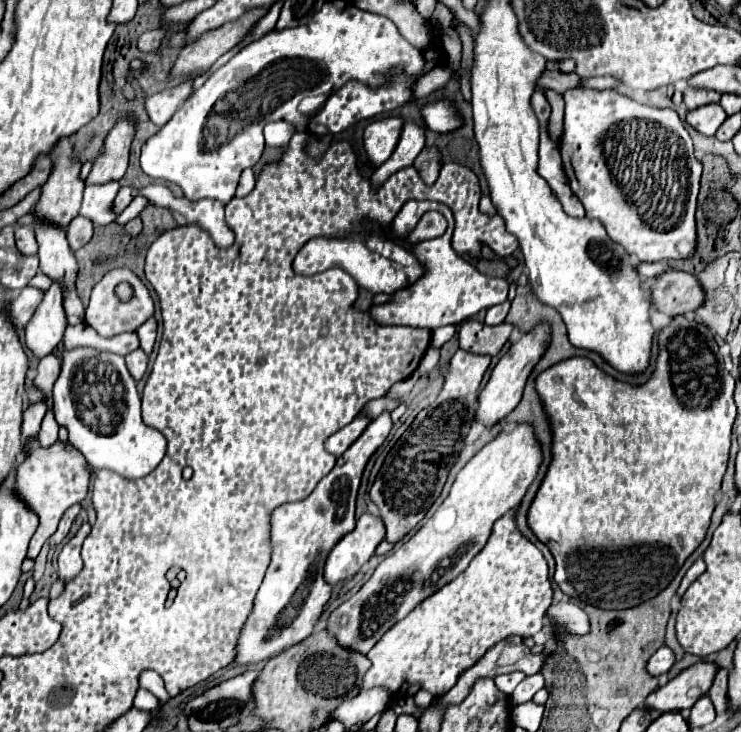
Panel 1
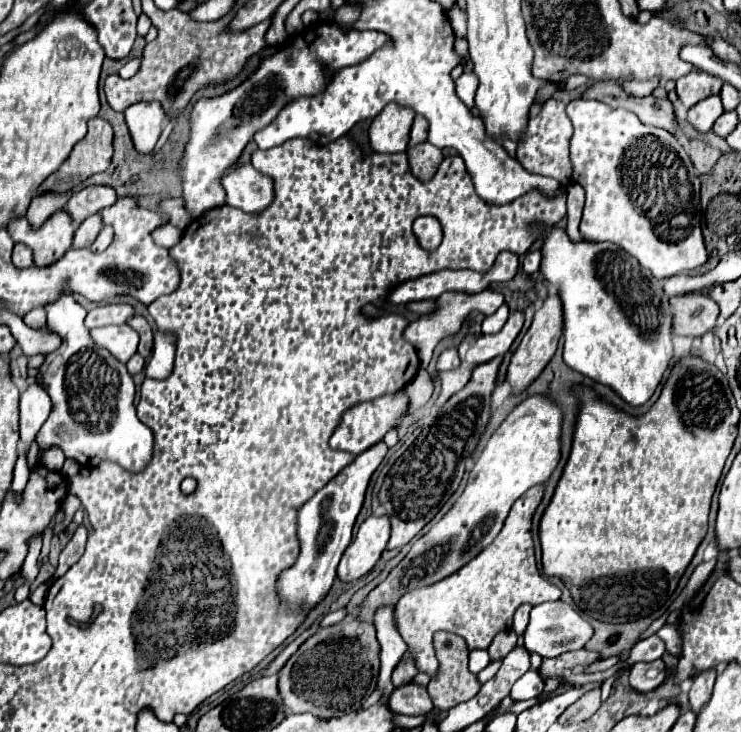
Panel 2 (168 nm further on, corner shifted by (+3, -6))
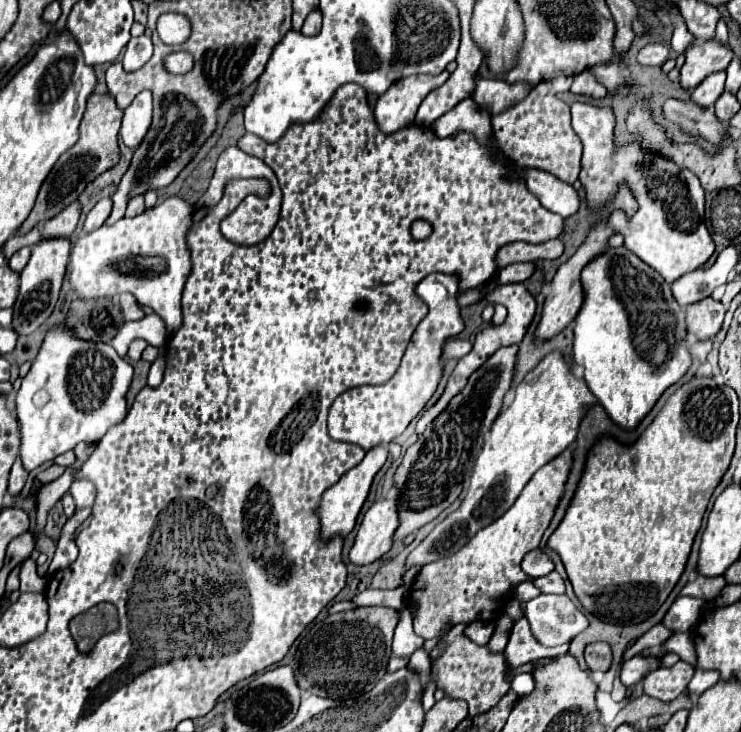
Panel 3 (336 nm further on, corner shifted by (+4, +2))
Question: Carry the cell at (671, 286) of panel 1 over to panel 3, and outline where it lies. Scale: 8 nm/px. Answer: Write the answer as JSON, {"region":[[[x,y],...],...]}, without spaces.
{"region":[[[712,297],[686,305],[686,329],[698,339],[712,339],[724,321],[724,305]]]}

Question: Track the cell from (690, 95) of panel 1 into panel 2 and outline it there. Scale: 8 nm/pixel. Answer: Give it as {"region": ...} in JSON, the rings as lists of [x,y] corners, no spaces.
{"region":[[[693,69],[687,77],[681,77],[677,81],[677,95],[685,107],[693,107],[697,101],[707,99],[709,95],[717,95],[721,91],[721,85],[723,81],[717,77],[711,77],[701,69]]]}

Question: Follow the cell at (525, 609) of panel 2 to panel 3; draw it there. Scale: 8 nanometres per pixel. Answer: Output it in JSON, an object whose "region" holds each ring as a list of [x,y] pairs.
{"region":[[[530,582],[521,583],[514,591],[515,598],[520,602],[528,602],[541,593],[539,589]]]}

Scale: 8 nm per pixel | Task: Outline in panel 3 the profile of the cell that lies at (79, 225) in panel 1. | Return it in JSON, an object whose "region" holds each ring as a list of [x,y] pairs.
{"region":[[[100,199],[100,201],[90,209],[90,213],[86,215],[82,233],[90,233],[90,231],[102,227],[104,221],[106,221],[106,217],[110,215],[110,211],[112,211],[112,199]]]}

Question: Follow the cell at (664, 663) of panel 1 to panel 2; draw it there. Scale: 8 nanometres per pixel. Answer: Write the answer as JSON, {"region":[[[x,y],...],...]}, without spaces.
{"region":[[[661,659],[651,663],[635,663],[629,673],[629,685],[639,693],[653,691],[663,681],[665,681],[665,663]]]}

